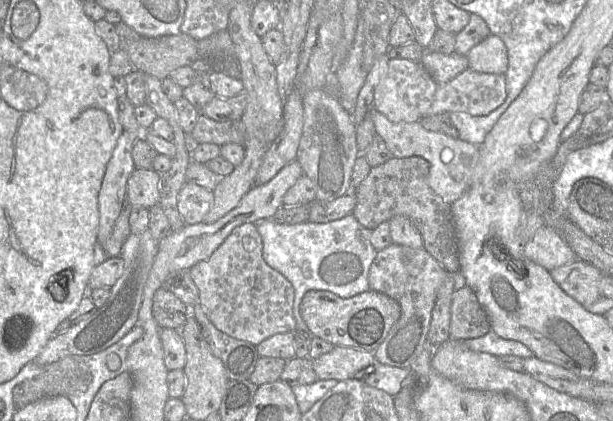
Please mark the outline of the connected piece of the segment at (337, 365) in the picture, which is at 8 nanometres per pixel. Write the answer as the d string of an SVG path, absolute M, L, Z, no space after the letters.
M335 346L330 352L322 354L313 360L313 368L318 380L335 379L339 381L347 379L362 379L369 373L374 372L374 364L378 362L373 353L362 349Z

